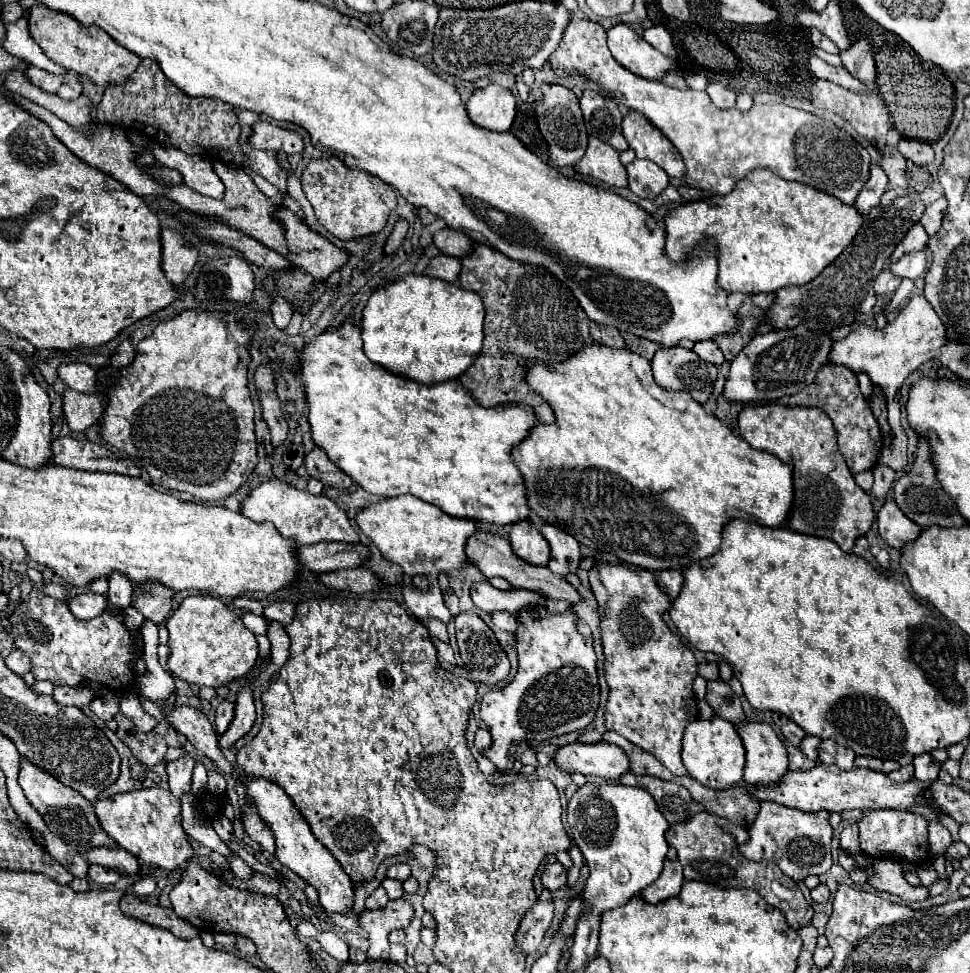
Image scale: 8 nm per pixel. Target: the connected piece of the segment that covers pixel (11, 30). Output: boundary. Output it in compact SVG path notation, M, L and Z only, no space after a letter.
M24 16L20 20L16 20L16 22L6 24L6 36L2 40L2 48L6 52L10 52L12 56L24 58L28 64L32 64L36 68L42 68L42 70L52 72L52 74L66 74L66 70L60 68L58 64L54 64L40 50L40 46L30 38L30 34L28 34L28 20Z

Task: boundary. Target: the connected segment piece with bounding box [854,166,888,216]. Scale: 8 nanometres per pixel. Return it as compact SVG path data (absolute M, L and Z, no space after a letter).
M872 166L870 168L870 178L864 184L864 188L860 190L854 208L864 216L870 208L874 208L874 206L880 204L880 198L884 196L886 186L888 186L888 178L886 178L884 170L878 168L878 166Z

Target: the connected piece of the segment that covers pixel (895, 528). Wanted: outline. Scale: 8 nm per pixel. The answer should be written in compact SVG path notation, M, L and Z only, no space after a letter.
M888 500L880 508L876 520L880 536L894 548L900 548L908 540L916 540L916 534L920 534L920 526L916 526L908 516L904 516L896 508L894 500Z

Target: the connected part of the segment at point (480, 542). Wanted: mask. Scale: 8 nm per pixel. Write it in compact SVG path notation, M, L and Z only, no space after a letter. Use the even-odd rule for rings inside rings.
M478 532L470 538L468 542L468 558L482 570L482 574L486 578L492 578L492 576L500 576L504 580L508 580L508 584L512 588L528 588L536 594L540 594L542 598L546 600L568 600L572 604L576 604L580 600L580 594L576 592L576 588L572 584L568 584L566 580L554 576L546 566L532 566L524 560L520 560L512 548L510 548L510 542L506 542L500 534L492 534L492 532Z

